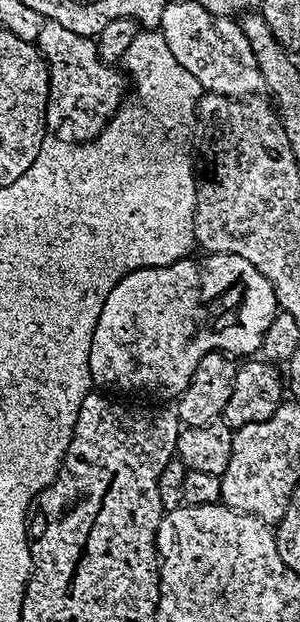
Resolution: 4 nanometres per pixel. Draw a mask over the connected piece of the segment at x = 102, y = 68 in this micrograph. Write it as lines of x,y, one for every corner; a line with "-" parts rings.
48,20
34,39
39,55
48,68
48,96
42,122
53,130
58,142
91,142
104,130
105,123
119,109
122,99
120,76
111,65
100,62
91,37
70,32
62,24

